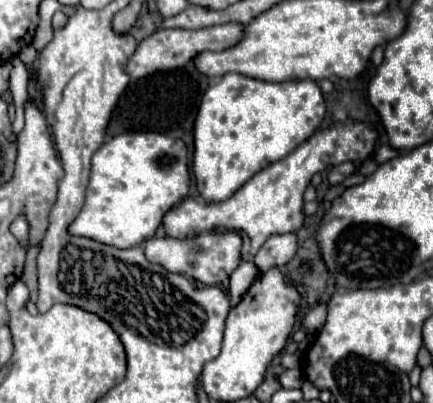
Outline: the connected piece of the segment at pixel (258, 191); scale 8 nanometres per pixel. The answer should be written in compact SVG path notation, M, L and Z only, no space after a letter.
M345 122L321 132L317 130L295 152L257 172L225 202L205 204L195 198L185 198L163 216L165 234L185 240L201 234L203 230L235 230L241 236L247 236L251 240L251 252L257 252L269 236L297 232L303 226L303 192L313 174L325 170L327 164L339 164L343 160L363 162L373 154L375 140L377 132L365 122Z

